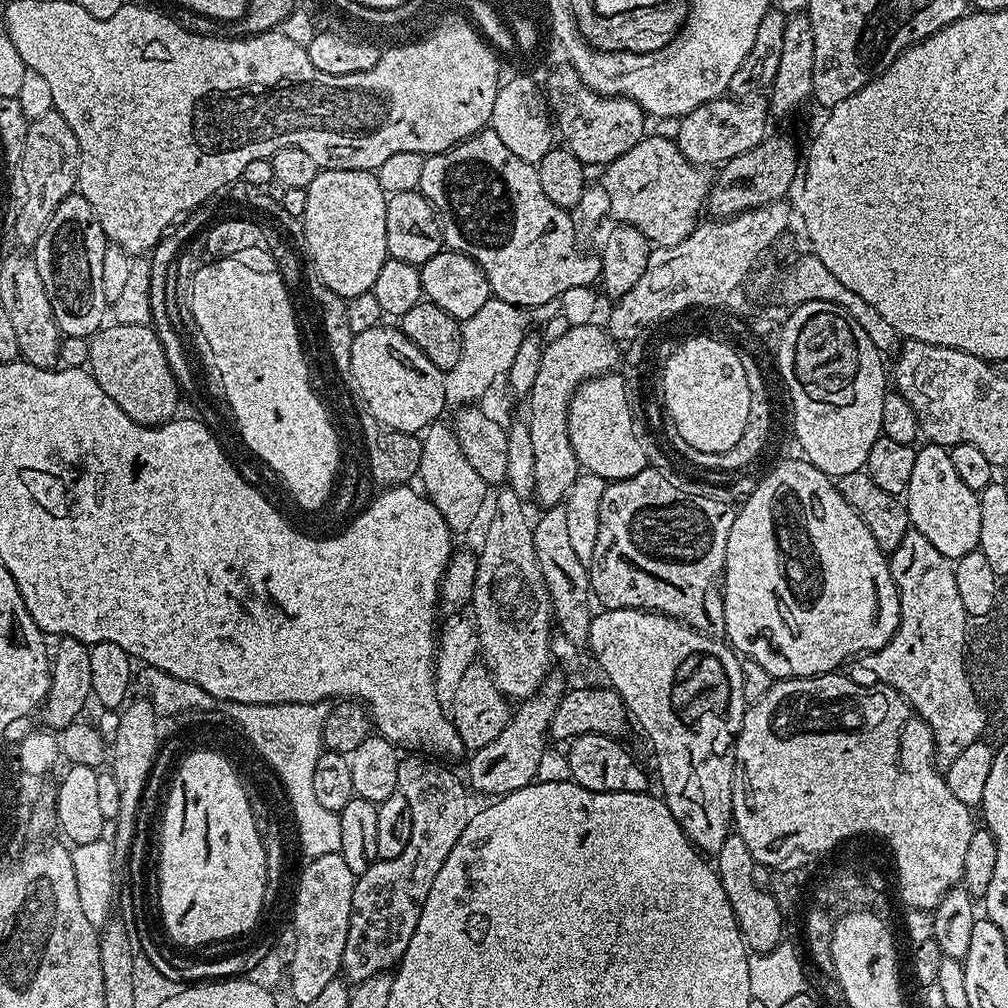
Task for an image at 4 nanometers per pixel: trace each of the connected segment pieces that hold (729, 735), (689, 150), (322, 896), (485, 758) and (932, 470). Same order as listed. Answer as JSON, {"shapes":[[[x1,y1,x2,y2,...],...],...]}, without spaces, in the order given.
{"shapes":[[[609,608,595,613,588,631,587,651,592,651,598,667,604,671,604,676,611,688,622,698,622,702,630,713,631,719,640,723,642,731,648,735,652,743,652,752,656,755,656,772,660,775,662,799,670,814,678,822,680,829,688,835,688,843,694,845,701,853,715,854,722,850,722,842,733,831,732,823,732,788,738,782,738,764,734,759,734,745,740,735,740,723,744,721,746,701,742,694,742,666,741,657,723,639,707,636,690,625,676,620,673,616,664,616,660,612,648,612,644,608]],[[721,98,711,100,690,114,679,117,680,129,674,133,678,150,691,164,701,166,719,166,730,158,738,158,738,154,746,154,746,150,754,150,765,138,764,127,770,121,770,109,760,98]],[[339,852,334,854,322,854,313,856,307,861,304,873,300,876,300,885,296,888,296,898,291,905,290,925,297,934,293,961,287,971,286,988,292,991,292,996,300,1006,312,1002,330,981,341,975,342,950,346,950,346,930,350,930,350,906,354,898,354,886,356,878,346,866,346,862,340,857]],[[549,671,540,688,519,705,521,708,517,712,515,709,509,715,508,726,498,734,498,738,471,753,466,780,474,792,476,790,489,796,501,796,525,788,536,780,539,759,548,747,550,718,554,718,554,710,566,691,564,677,563,671]],[[925,443,916,448,914,471,906,493,908,523,933,544,934,550,950,561,958,561,966,554,977,551,982,534,982,510,977,492,970,490,954,470,949,449,940,444]]]}

